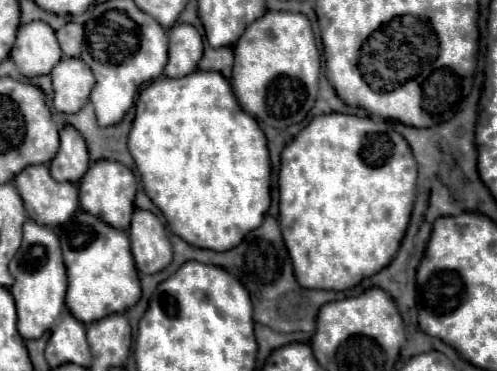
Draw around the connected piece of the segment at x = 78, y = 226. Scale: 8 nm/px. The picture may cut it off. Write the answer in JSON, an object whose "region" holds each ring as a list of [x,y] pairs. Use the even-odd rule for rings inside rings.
{"region":[[[79,209],[65,225],[61,225],[59,239],[69,275],[67,307],[75,319],[87,325],[107,313],[123,313],[139,301],[141,285],[125,231]]]}

